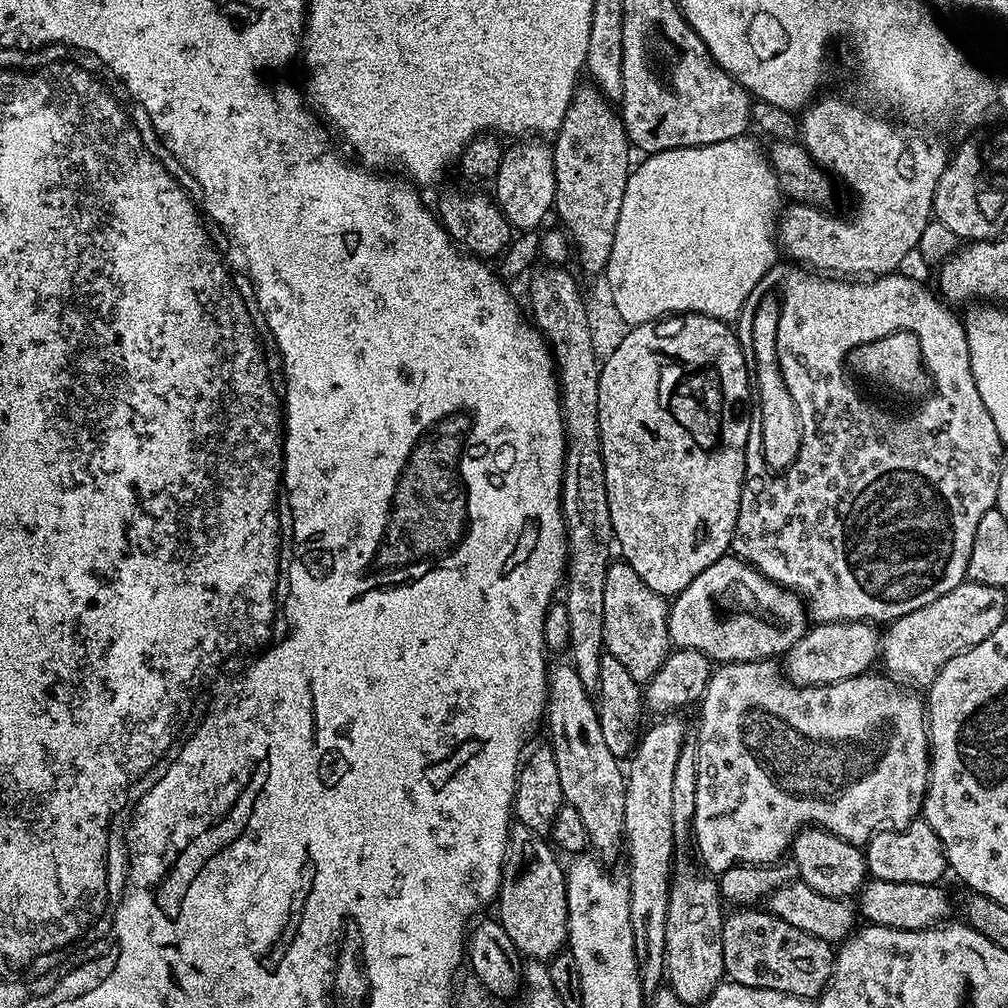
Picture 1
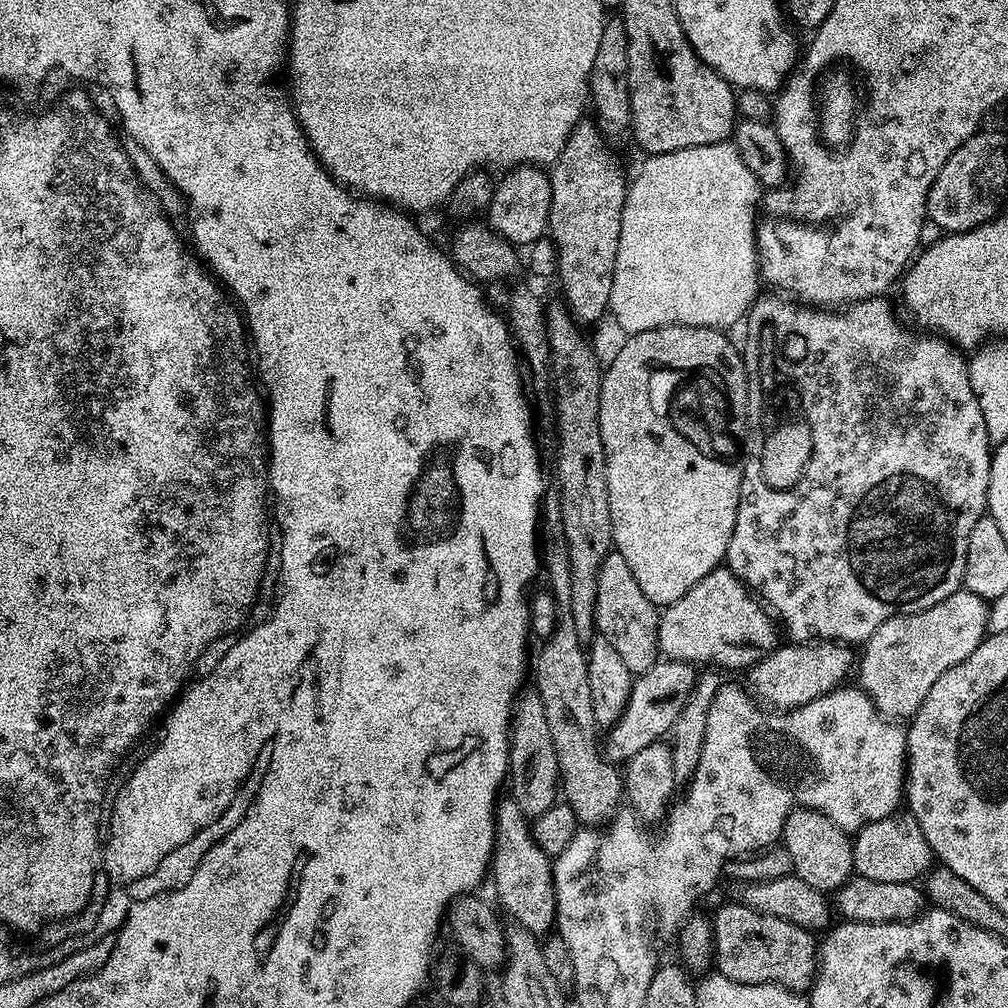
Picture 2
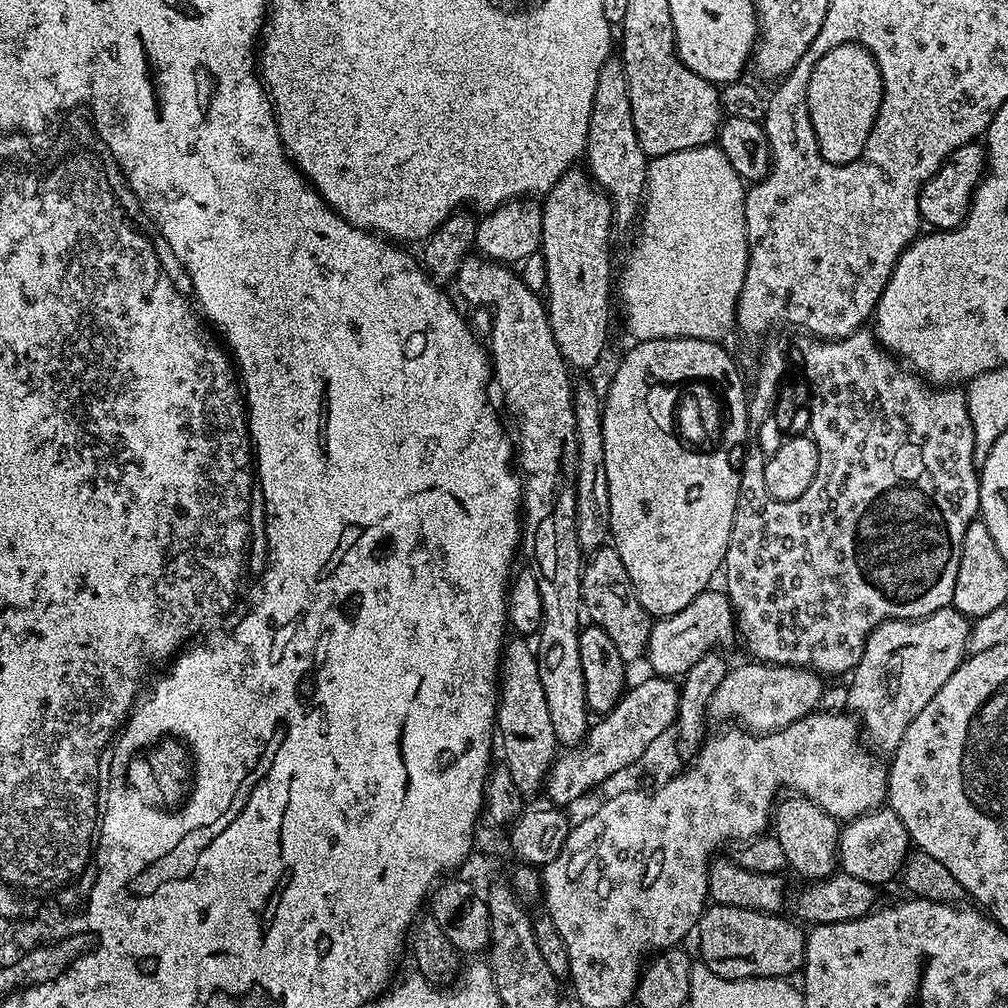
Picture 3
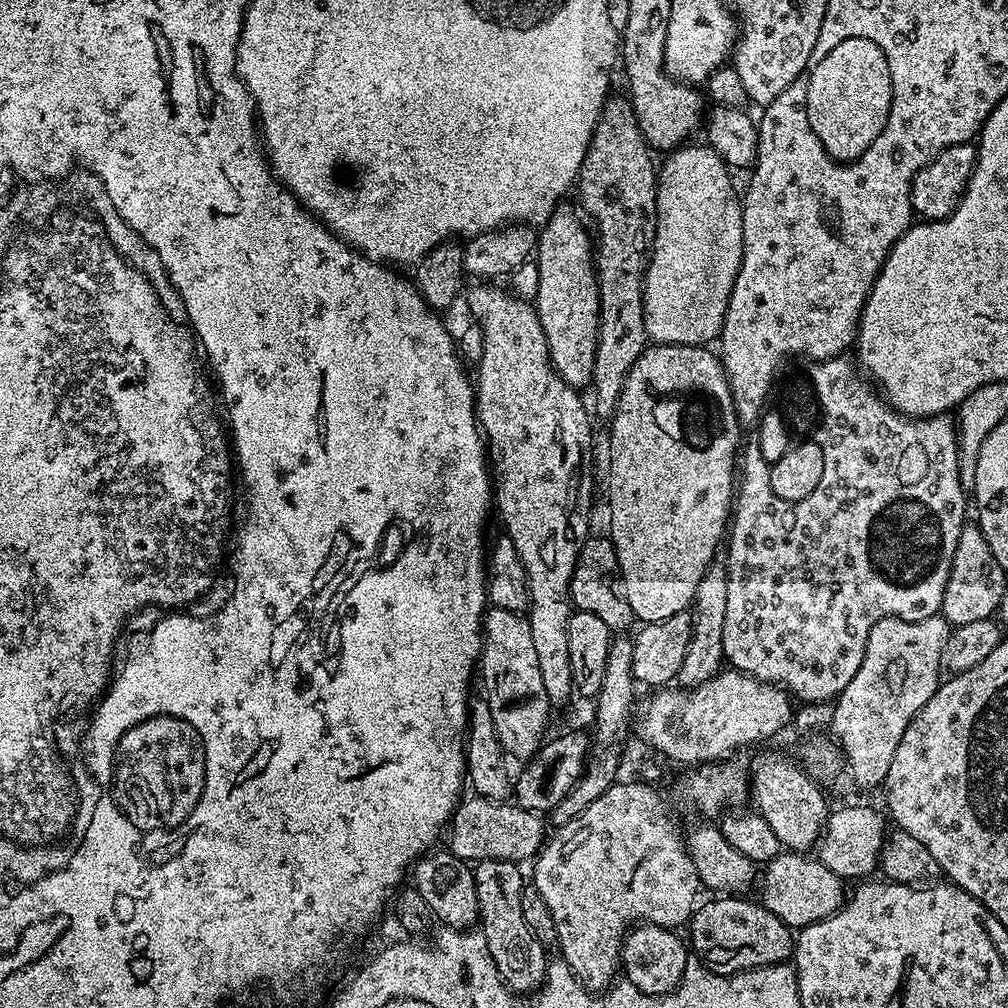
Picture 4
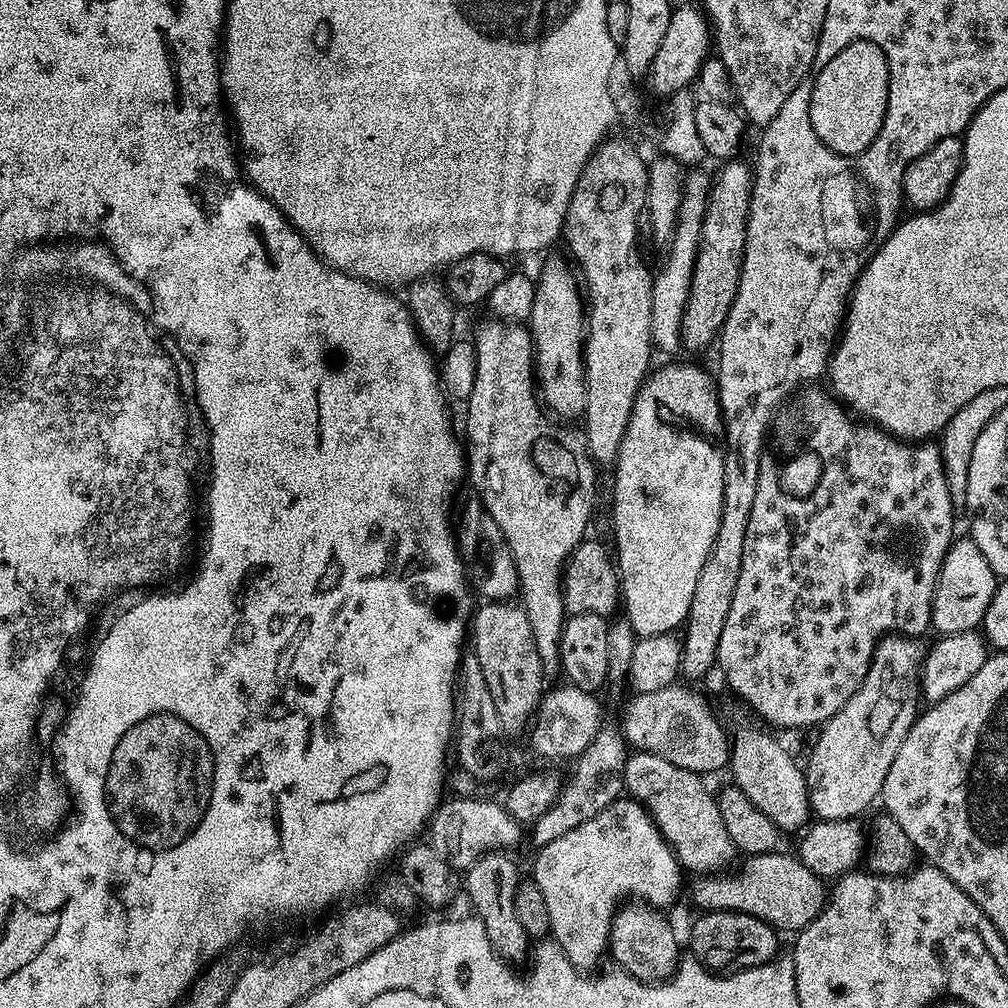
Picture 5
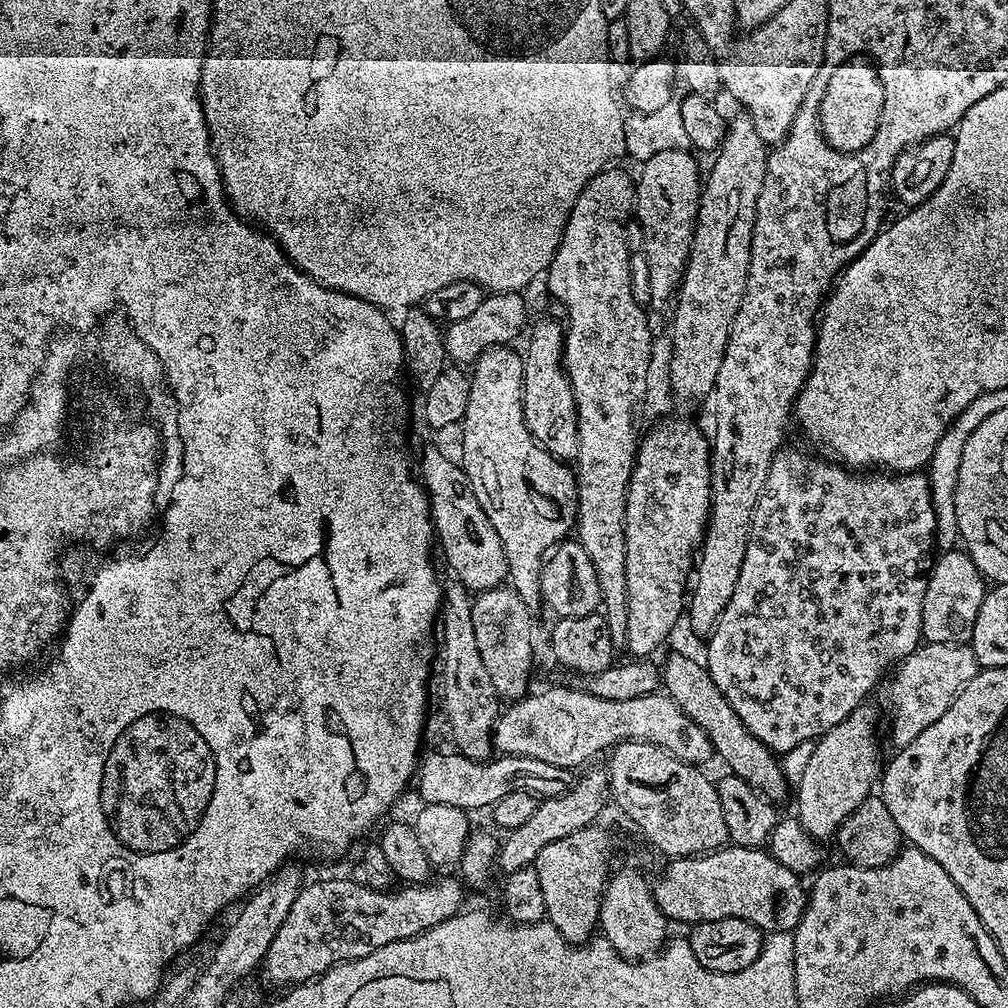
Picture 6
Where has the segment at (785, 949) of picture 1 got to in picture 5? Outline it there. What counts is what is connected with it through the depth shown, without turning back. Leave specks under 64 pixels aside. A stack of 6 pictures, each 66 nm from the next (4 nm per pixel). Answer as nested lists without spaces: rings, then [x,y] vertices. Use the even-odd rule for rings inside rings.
[[[705,911],[692,924],[690,952],[708,971],[731,974],[754,966],[762,966],[776,959],[781,951],[779,938],[781,939],[777,929],[762,922],[762,918],[754,918],[741,912]]]

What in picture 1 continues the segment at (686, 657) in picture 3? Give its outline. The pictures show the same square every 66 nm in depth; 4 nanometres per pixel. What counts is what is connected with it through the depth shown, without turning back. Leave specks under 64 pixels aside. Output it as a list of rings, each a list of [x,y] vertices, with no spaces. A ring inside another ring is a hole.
[[[725,554],[718,558],[686,590],[682,590],[671,601],[668,609],[668,639],[676,648],[689,648],[706,654],[717,665],[771,660],[783,657],[804,637],[810,627],[810,617],[806,605],[789,588],[768,580],[758,569],[752,568],[745,560]]]

